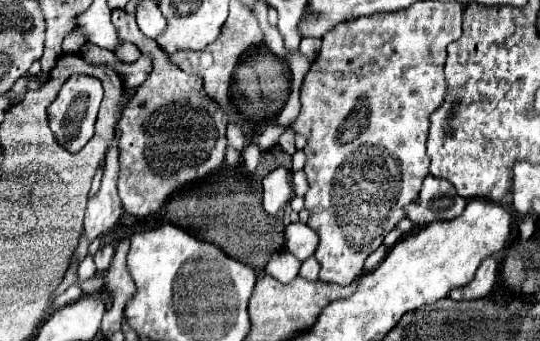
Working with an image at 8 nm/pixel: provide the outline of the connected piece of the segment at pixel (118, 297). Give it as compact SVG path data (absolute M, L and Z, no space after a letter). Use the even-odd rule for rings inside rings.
M121 240L121 244L115 250L113 262L105 272L105 286L113 296L113 308L105 316L105 324L111 320L113 324L121 324L123 318L123 306L125 302L135 294L135 282L127 270L127 252L129 252L129 242ZM113 312L113 314L111 314Z

